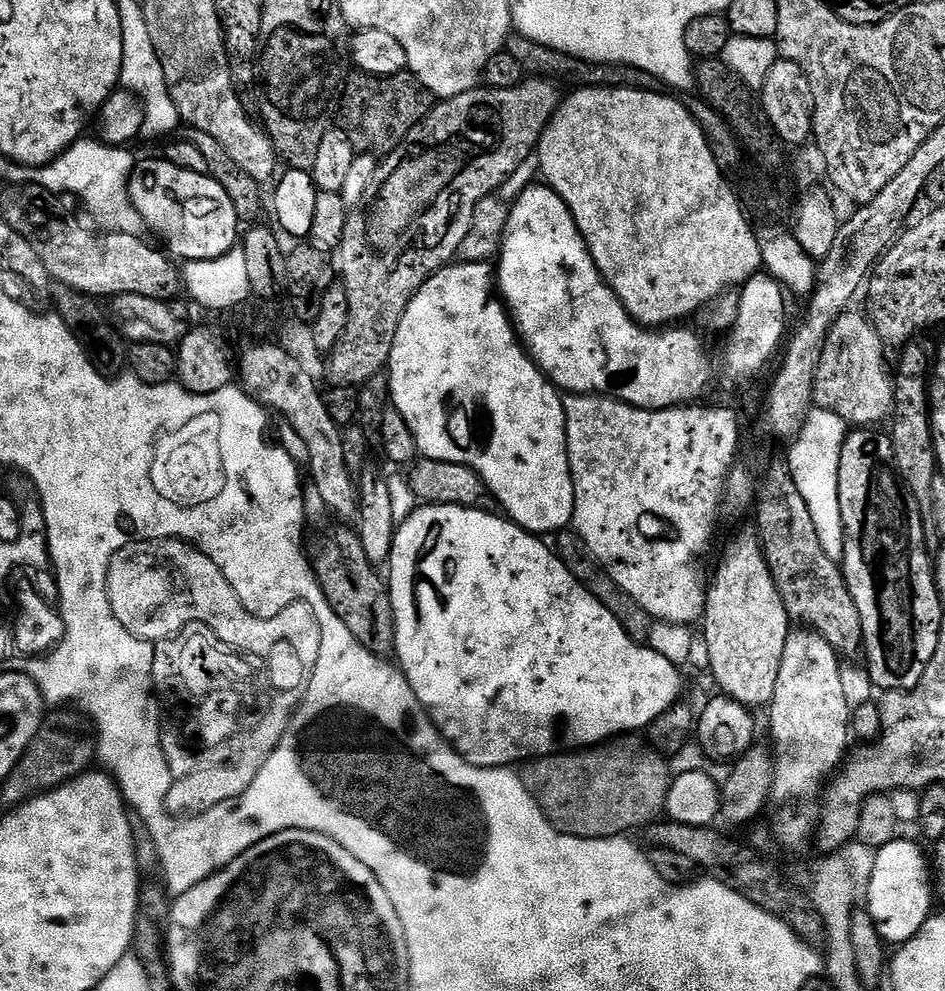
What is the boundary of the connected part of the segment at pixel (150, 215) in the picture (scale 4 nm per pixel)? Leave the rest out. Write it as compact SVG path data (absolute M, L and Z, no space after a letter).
M137 163L135 168L137 168L138 174L131 174L128 178L128 196L138 214L141 216L143 223L146 225L147 231L152 231L165 245L160 244L163 245L177 261L182 260L180 262L189 262L218 259L237 247L238 237L242 232L242 221L238 214L235 213L235 206L228 206L228 210L224 210L224 212L216 212L216 214L214 214L214 222L196 222L196 218L184 214L178 206L166 206L168 212L148 212L148 210L144 210L142 198L140 198L140 194L144 194L144 190L142 190L142 178L144 178L142 165Z

